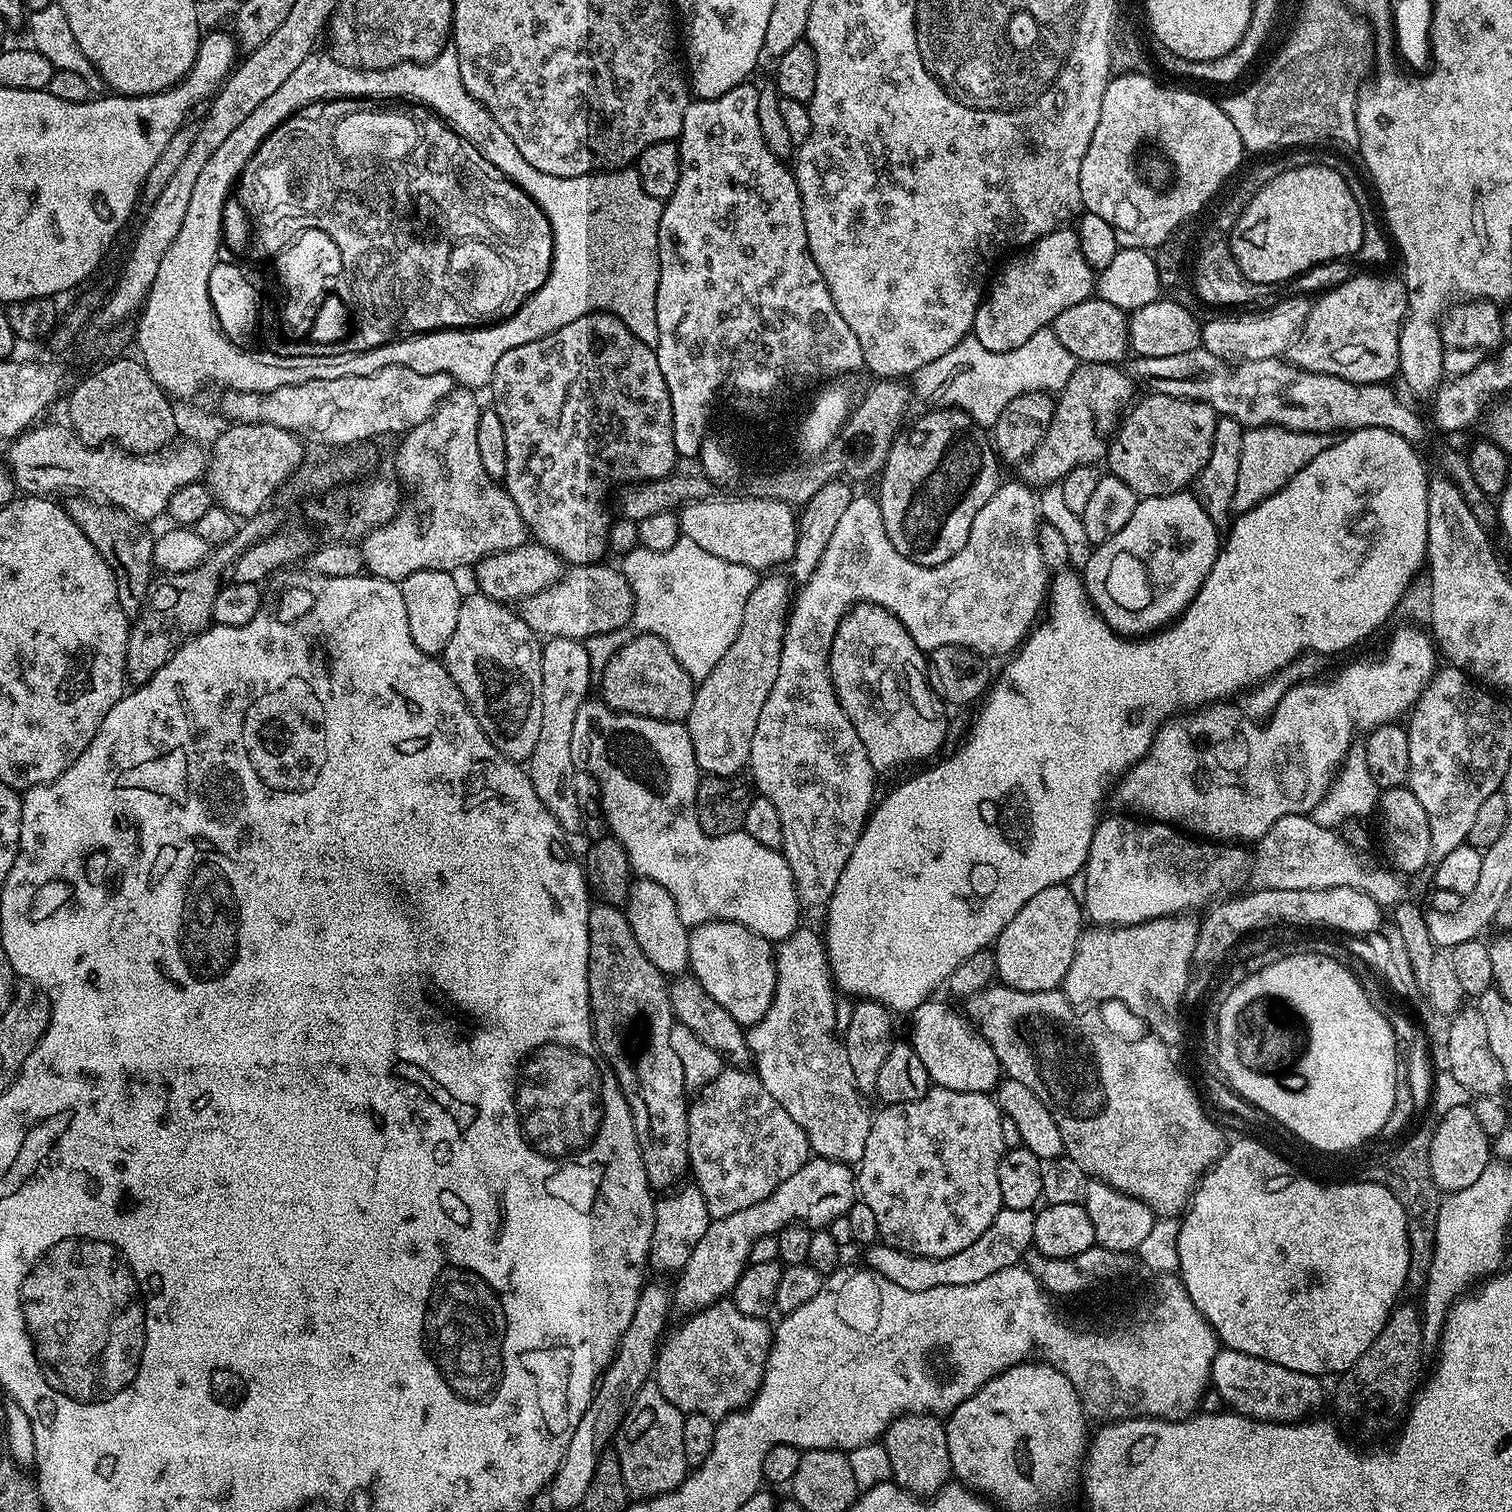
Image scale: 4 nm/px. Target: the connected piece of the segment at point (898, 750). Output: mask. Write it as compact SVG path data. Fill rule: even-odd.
M857 605L840 621L828 669L838 702L858 730L877 773L892 772L915 760L931 761L948 736L946 704L929 684L922 667L925 660L906 626L880 605Z

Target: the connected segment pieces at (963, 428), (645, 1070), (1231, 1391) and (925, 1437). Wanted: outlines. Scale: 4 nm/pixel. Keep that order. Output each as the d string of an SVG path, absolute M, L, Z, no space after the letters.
M958 408L925 412L928 413L918 417L909 426L908 433L896 436L883 471L878 476L878 499L886 534L890 534L894 550L898 550L898 554L910 558L916 564L938 566L954 558L954 554L958 554L958 550L966 546L966 538L972 529L974 518L978 518L978 510L982 510L982 506L990 502L990 498L1002 483L999 468L1001 465L998 463L998 455L989 433L968 413Z
M593 903L588 909L588 937L588 993L596 1044L618 1078L628 1103L646 1178L653 1189L668 1190L679 1185L689 1171L690 1103L689 1097L684 1097L682 1062L678 1062L678 1054L670 1046L674 1017L668 997L669 981L642 954L623 907Z
M1221 1347L1212 1363L1211 1387L1225 1400L1231 1411L1242 1416L1252 1416L1255 1420L1268 1420L1271 1424L1294 1424L1311 1417L1312 1412L1320 1404L1324 1396L1321 1377L1302 1374L1298 1370L1286 1370L1286 1366L1278 1366L1274 1362L1266 1362L1262 1358L1254 1358L1250 1354L1242 1354L1233 1348Z
M909 1412L907 1416L900 1416L884 1431L882 1443L890 1458L892 1480L905 1492L931 1498L953 1479L946 1424L939 1415Z

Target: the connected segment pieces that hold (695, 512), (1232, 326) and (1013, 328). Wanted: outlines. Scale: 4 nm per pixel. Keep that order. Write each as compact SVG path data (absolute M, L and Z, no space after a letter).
M717 494L708 500L687 503L679 509L683 539L702 546L702 550L714 554L714 558L753 570L772 570L775 564L787 565L796 545L798 516L793 505L747 494L740 494L733 500L723 500L722 496Z
M1292 296L1281 304L1274 304L1263 310L1245 311L1248 312L1245 316L1216 316L1208 321L1205 319L1200 329L1202 347L1217 356L1219 360L1229 362L1275 360L1283 357L1302 330L1312 309L1313 301L1307 300L1304 296Z
M1061 227L1043 236L1023 251L1004 270L994 288L987 293L972 323L973 339L991 353L1018 349L1042 328L1047 328L1058 314L1089 299L1095 291L1096 272L1089 266L1081 248L1079 233Z

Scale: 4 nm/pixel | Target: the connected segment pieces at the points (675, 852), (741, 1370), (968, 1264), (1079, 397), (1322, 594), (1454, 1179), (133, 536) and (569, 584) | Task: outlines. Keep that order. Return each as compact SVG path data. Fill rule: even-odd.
M589 698L585 700L584 705L578 710L578 718L574 718L574 735L570 738L570 754L574 754L574 762L577 769L590 773L598 782L609 833L615 836L618 842L622 842L622 846L632 863L633 873L637 877L658 882L658 886L663 886L666 890L670 890L670 898L674 898L674 902L678 906L678 914L682 923L695 926L706 922L714 922L715 920L738 922L742 926L762 934L762 938L773 942L787 940L790 934L794 934L797 928L801 927L800 908L802 909L802 901L800 895L796 893L794 874L786 862L783 851L770 846L762 846L762 842L754 842L754 838L750 838L750 834L743 830L731 832L725 836L711 836L702 830L702 826L698 822L698 814L696 813L696 788L700 785L702 773L700 767L696 765L694 746L690 742L690 734L683 723L670 720L655 720L645 716L632 716L629 712L615 712L610 705L604 703L603 699Z
M725 1298L692 1313L676 1329L673 1327L658 1349L654 1369L654 1383L662 1390L662 1394L666 1394L666 1402L673 1404L679 1412L697 1412L713 1418L723 1418L745 1407L760 1388L768 1351L772 1349L773 1329L770 1324L768 1328L768 1322L759 1316L742 1314L742 1310L732 1305L731 1299Z
M1001 1207L994 1222L974 1242L974 1246L966 1246L966 1250L958 1250L958 1254L950 1254L946 1258L926 1258L912 1256L889 1244L876 1242L868 1252L867 1267L877 1272L882 1278L890 1278L902 1290L934 1290L938 1286L970 1286L982 1282L982 1278L990 1278L990 1274L998 1274L1000 1270L1017 1267L1027 1257L1033 1247L1034 1218L1033 1209L1010 1210Z
M1080 364L1074 370L1074 374L1070 374L1070 382L1066 382L1064 389L1058 393L1053 418L1045 436L1037 448L1033 450L1032 455L1022 464L1022 469L1024 469L1023 483L1029 486L1052 483L1055 485L1078 465L1095 465L1096 460L1103 461L1108 451L1110 437L1115 433L1126 409L1133 403L1132 388L1134 389L1134 381L1123 367L1114 364Z
M1357 428L1357 429L1355 429L1355 430L1352 430L1352 431L1349 431L1349 432L1348 432L1348 433L1347 433L1347 434L1344 434L1344 435L1341 435L1341 436L1344 436L1344 437L1342 437L1342 438L1341 438L1341 440L1340 440L1340 441L1338 441L1338 442L1337 442L1337 444L1336 444L1336 441L1335 441L1335 442L1332 442L1332 443L1329 443L1329 445L1328 445L1328 447L1326 447L1326 448L1324 448L1324 449L1323 449L1323 450L1322 450L1322 454L1318 454L1318 458L1314 458L1314 459L1313 459L1313 460L1311 460L1311 462L1309 462L1309 463L1308 463L1308 464L1307 464L1307 465L1306 465L1306 466L1305 466L1305 467L1304 467L1304 468L1303 468L1303 469L1302 469L1302 470L1298 470L1298 474L1294 474L1294 478L1290 478L1290 482L1289 482L1289 483L1288 483L1288 484L1287 484L1287 486L1285 486L1285 488L1284 488L1284 489L1282 489L1282 491L1281 491L1281 492L1276 492L1276 493L1274 493L1274 495L1273 495L1273 496L1271 496L1271 497L1270 497L1270 498L1266 498L1266 499L1265 499L1265 500L1264 500L1264 501L1262 501L1262 503L1261 503L1261 504L1259 504L1259 506L1257 506L1257 507L1256 507L1256 508L1251 508L1251 509L1250 509L1250 511L1249 511L1249 512L1242 512L1242 513L1239 513L1239 515L1237 515L1237 516L1236 516L1236 517L1235 517L1235 519L1233 519L1233 520L1232 520L1232 521L1231 521L1231 524L1230 524L1230 527L1229 527L1229 528L1228 528L1228 529L1227 529L1227 532L1226 532L1226 535L1225 535L1225 536L1224 536L1224 537L1223 537L1223 540L1222 540L1222 547L1221 547L1221 549L1220 549L1220 552L1219 552L1219 554L1218 554L1218 555L1216 555L1216 561L1215 561L1215 562L1214 562L1214 566L1213 566L1213 567L1212 567L1212 569L1211 569L1211 570L1210 570L1210 574L1209 574L1209 575L1208 575L1208 577L1206 577L1206 579L1205 579L1205 580L1204 580L1204 581L1203 581L1203 582L1202 582L1202 586L1201 586L1201 587L1200 587L1200 589L1199 589L1199 590L1198 590L1198 594L1197 594L1197 595L1196 595L1196 596L1195 596L1195 597L1194 597L1194 598L1193 598L1193 599L1192 599L1192 602L1191 602L1191 604L1189 604L1189 606L1188 606L1188 608L1187 608L1187 610L1186 610L1186 611L1184 611L1184 612L1183 612L1183 614L1181 614L1181 615L1180 615L1180 617L1178 617L1178 619L1177 619L1177 620L1176 620L1176 621L1175 621L1175 622L1173 622L1173 623L1171 623L1171 624L1169 624L1169 625L1167 625L1167 626L1165 626L1165 627L1163 627L1163 628L1161 628L1161 629L1159 629L1159 630L1157 630L1157 631L1155 631L1155 632L1153 632L1153 633L1151 633L1151 634L1145 634L1145 635L1143 635L1143 636L1141 636L1141 637L1139 637L1139 639L1136 639L1136 638L1129 638L1129 637L1127 637L1127 636L1125 636L1125 635L1123 635L1123 634L1121 634L1121 633L1119 633L1119 632L1115 632L1115 630L1114 630L1114 629L1113 629L1113 628L1111 628L1111 626L1109 626L1109 624L1107 624L1107 623L1106 623L1106 622L1105 622L1105 621L1104 621L1104 618L1103 618L1103 616L1101 616L1101 615L1100 615L1100 613L1099 613L1099 612L1097 612L1097 610L1096 610L1096 606L1095 606L1095 604L1093 604L1093 603L1092 603L1092 601L1091 601L1091 599L1090 599L1090 597L1089 597L1089 594L1088 594L1088 590L1087 590L1087 588L1085 588L1085 587L1084 587L1084 577L1083 577L1083 575L1081 575L1081 573L1080 573L1080 572L1079 572L1079 571L1077 571L1077 569L1076 569L1076 572L1075 572L1075 570L1074 570L1074 569L1072 569L1072 568L1063 568L1063 567L1064 567L1064 566L1065 566L1065 565L1066 565L1066 566L1068 566L1068 565L1069 565L1069 562L1070 562L1070 561L1069 561L1069 559L1068 559L1068 556L1069 556L1069 546L1068 546L1068 539L1067 539L1067 535L1066 535L1066 534L1065 534L1065 533L1063 533L1063 531L1062 531L1062 530L1061 530L1061 529L1060 529L1060 531L1059 531L1059 530L1058 530L1058 529L1056 529L1056 528L1054 528L1054 527L1052 527L1052 526L1048 526L1048 524L1046 524L1046 525L1043 525L1043 526L1042 526L1042 527L1041 527L1041 529L1040 529L1040 536L1039 536L1039 544L1040 544L1040 549L1041 549L1041 550L1042 550L1042 554L1043 554L1043 562L1044 562L1044 564L1045 564L1045 565L1047 565L1047 567L1048 567L1048 568L1049 568L1049 569L1050 569L1050 570L1051 570L1051 571L1054 571L1054 572L1055 572L1055 574L1054 574L1054 575L1053 575L1053 576L1052 576L1052 577L1051 577L1051 580L1050 580L1050 599L1049 599L1049 600L1048 600L1048 601L1047 601L1047 604L1046 604L1046 616L1047 616L1047 612L1048 612L1048 620L1044 620L1044 619L1041 619L1041 620L1040 620L1040 621L1039 621L1039 623L1037 623L1037 624L1036 624L1036 625L1035 625L1035 627L1033 627L1033 628L1032 628L1032 629L1031 629L1031 632L1030 632L1030 635L1029 635L1029 636L1028 636L1028 637L1027 637L1027 639L1025 639L1025 640L1024 640L1024 641L1023 641L1023 643L1021 643L1021 645L1020 645L1020 647L1019 647L1019 649L1018 649L1018 651L1017 651L1017 652L1016 652L1016 653L1015 653L1015 655L1013 655L1013 656L1012 656L1012 657L1011 657L1011 659L1009 659L1009 660L1008 660L1008 661L1007 661L1007 663L1008 663L1008 662L1009 662L1009 664L1008 664L1008 665L1006 665L1006 666L1005 666L1005 668L1004 668L1004 669L1002 669L1002 670L1001 670L1001 672L1000 672L1000 677L998 677L998 678L997 678L997 680L996 680L996 677L995 677L995 680L994 680L994 683L993 683L993 684L992 684L992 685L991 685L991 687L989 687L989 688L988 688L988 689L987 689L987 692L986 692L986 699L985 699L985 700L984 700L984 701L983 701L983 704L984 704L984 703L985 703L985 704L984 704L984 709L982 709L982 710L981 710L981 712L980 712L980 713L978 713L978 714L977 714L977 716L976 716L976 725L974 725L974 726L973 726L973 728L972 728L972 729L970 729L970 730L969 730L969 732L968 732L968 741L966 741L966 742L965 742L965 744L964 744L964 745L962 745L962 746L961 746L961 748L960 748L960 749L958 749L958 750L957 750L957 752L956 752L956 753L954 753L954 754L953 754L953 756L948 756L948 757L946 757L946 758L945 758L945 760L944 760L944 761L942 761L942 762L941 762L941 764L936 764L936 763L933 763L933 764L932 764L932 765L931 765L931 766L928 766L928 767L932 767L932 766L933 766L933 768L928 768L928 769L926 769L926 770L925 770L925 772L920 772L920 773L918 773L918 774L917 774L917 776L912 776L912 777L910 777L910 778L909 778L909 780L908 780L908 781L906 781L906 782L905 782L905 784L900 784L900 785L898 785L898 786L897 786L897 788L896 788L896 789L894 789L894 790L893 790L893 792L892 792L892 793L890 793L890 794L889 794L889 796L888 796L888 797L886 797L886 798L885 798L885 800L884 800L884 801L882 801L882 800L883 800L883 799L881 799L881 800L880 800L880 801L879 801L879 803L877 803L877 804L876 804L876 805L875 805L875 807L873 807L873 809L872 809L872 811L871 811L871 813L870 813L870 815L869 815L869 817L868 817L868 822L867 822L867 824L865 824L865 825L864 825L864 832L863 832L863 834L861 834L861 836L860 836L860 837L859 837L859 838L858 838L858 842L857 842L857 843L856 843L856 845L855 845L855 846L854 846L854 850L853 850L853 851L852 851L852 853L851 853L851 854L850 854L850 862L846 862L846 870L842 870L842 878L838 878L838 886L834 886L834 894L833 894L833 895L832 895L832 897L830 897L830 898L829 898L829 899L828 899L828 903L827 903L827 905L826 905L826 911L828 911L828 936L827 936L827 932L826 932L826 947L827 947L827 949L828 949L828 964L829 964L829 965L830 965L830 967L831 967L831 968L832 968L832 979L833 979L833 981L834 981L834 984L835 984L835 987L836 987L836 988L837 988L837 989L839 989L839 991L840 991L840 992L841 992L841 993L843 993L843 992L842 992L842 991L844 991L844 992L849 992L849 994L850 994L850 995L852 995L852 996L856 996L856 997L852 997L852 998L863 998L863 999L866 999L866 1000L877 1000L877 1002L879 1002L879 1004L885 1004L885 1006L886 1006L886 1007L887 1007L887 1008L888 1008L888 1009L890 1009L890 1010L891 1010L891 1011L892 1011L892 1012L893 1012L893 1013L896 1013L896 1014L899 1014L899 1012L904 1012L904 1014L910 1014L910 1013L912 1013L912 1011L914 1011L914 1010L915 1010L915 1008L916 1008L916 1007L918 1007L918 1006L919 1006L919 1005L920 1005L920 1003L922 1003L922 1001L924 1001L924 1000L927 1000L927 999L929 999L929 997L931 997L931 996L932 996L932 995L933 995L933 993L935 993L935 992L932 992L932 991L934 991L934 990L935 990L935 988L941 988L941 989L943 989L943 988L944 988L944 987L945 987L945 985L947 985L947 983L948 983L948 979L949 979L949 978L950 978L950 974L954 974L954 969L956 969L956 967L958 967L958 965L960 965L960 963L962 963L962 962L966 962L966 958L971 958L971 957L972 957L972 955L973 955L973 954L978 954L978 953L979 953L979 952L983 952L983 951L985 951L985 950L988 950L988 949L991 949L991 948L992 948L992 947L993 947L993 945L995 945L995 942L996 942L996 939L997 939L997 938L999 938L999 936L1000 936L1000 935L1001 935L1001 934L1002 934L1002 930L1006 930L1006 926L1007 926L1007 925L1008 925L1008 923L1009 923L1009 922L1010 922L1010 918L1014 918L1014 914L1018 914L1018 910L1022 910L1022 906L1026 906L1026 902L1030 902L1030 898L1034 898L1034 894L1042 894L1042 890L1046 890L1046 889L1047 889L1047 888L1049 888L1049 887L1050 887L1050 886L1054 886L1054 885L1055 885L1055 884L1068 884L1068 883L1069 883L1069 881L1071 881L1071 879L1070 879L1070 878L1071 878L1071 876L1076 876L1076 877L1079 877L1079 876L1080 876L1080 875L1081 875L1081 873L1083 873L1083 870L1084 870L1084 864L1085 864L1085 862L1086 862L1086 861L1087 861L1087 860L1088 860L1088 855L1089 855L1089 854L1090 854L1090 846L1091 846L1091 845L1092 845L1092 839L1093 839L1093 838L1094 838L1094 834L1095 834L1095 833L1096 833L1096 827L1097 827L1097 825L1098 825L1098 824L1099 824L1099 823L1100 823L1100 821L1101 821L1101 819L1102 819L1102 811L1101 811L1101 812L1100 812L1100 803L1102 803L1102 802L1103 802L1103 800L1104 800L1104 795L1106 795L1106 794L1107 794L1107 792L1108 792L1108 795L1109 795L1109 792L1110 792L1110 789L1111 789L1111 788L1112 788L1112 787L1113 787L1113 784L1114 784L1114 781L1115 781L1115 780L1116 780L1116 779L1117 779L1117 777L1119 777L1119 776L1120 776L1120 775L1121 775L1121 774L1123 774L1123 773L1125 773L1125 772L1127 772L1127 771L1128 771L1128 769L1130 769L1130 768L1132 768L1132 767L1134 767L1134 766L1135 766L1135 764L1136 764L1136 763L1137 763L1137 762L1138 762L1138 761L1139 761L1139 760L1140 760L1140 759L1141 759L1141 758L1142 758L1142 757L1144 757L1144 756L1146 756L1146 755L1148 755L1148 752L1149 752L1149 751L1150 751L1150 750L1151 750L1151 749L1152 749L1152 742L1153 742L1153 740L1155 740L1155 738L1156 738L1156 733L1157 733L1157 732L1159 732L1159 731L1160 731L1160 729L1161 729L1161 727L1162 727L1162 725L1163 725L1163 724L1164 724L1164 723L1165 723L1165 722L1167 722L1167 721L1169 721L1169 720L1171 720L1171 719L1173 719L1173 717L1175 717L1175 716L1176 716L1176 715L1177 715L1177 714L1180 714L1180 713L1183 713L1183 712L1184 712L1184 711L1185 711L1185 710L1196 710L1196 709L1199 709L1199 708L1200 708L1200 707L1201 707L1201 706L1211 706L1211 705L1213 705L1213 704L1215 704L1215 703L1217 703L1217 702L1228 702L1228 701L1231 701L1231 700L1232 700L1232 699L1233 699L1233 698L1232 698L1232 697L1231 697L1231 696L1236 696L1236 695L1238 695L1238 696L1237 696L1237 697L1239 697L1239 696L1240 696L1240 695L1241 695L1241 694L1244 694L1244 693L1247 693L1247 692L1248 692L1248 691L1249 691L1249 690L1251 690L1251 689L1253 689L1253 688L1255 688L1255 687L1256 687L1256 685L1257 685L1257 684L1262 684L1262 683L1264 683L1264 681L1266 681L1266 680L1271 680L1271 679L1273 679L1273 677L1275 677L1275 676L1276 676L1276 675L1277 675L1277 674L1280 674L1280 673L1283 673L1283 672L1280 672L1280 671L1282 671L1282 670L1283 670L1283 668L1284 668L1284 667L1286 667L1286 666L1287 666L1287 664L1292 664L1292 663L1294 663L1294 662L1295 662L1295 660L1296 660L1296 659L1298 659L1298 658L1299 658L1299 656L1300 656L1300 651L1304 651L1304 652L1321 652L1321 654L1322 654L1322 655L1324 655L1324 656L1328 656L1328 655L1330 655L1330 654L1331 654L1331 652L1344 652L1344 651L1346 651L1346 650L1347 650L1347 648L1352 648L1352 647L1354 647L1354 646L1355 646L1355 644L1356 644L1356 643L1358 643L1358 642L1359 642L1359 640L1364 640L1364 639L1366 639L1366 638L1367 638L1367 636L1368 636L1368 635L1370 635L1370 634L1371 634L1371 632L1376 632L1376 631L1378 631L1378 630L1379 630L1379 628L1380 628L1380 627L1382 627L1382 626L1383 626L1383 624L1384 624L1384 623L1386 623L1386 622L1387 622L1387 620L1388 620L1388 615L1390 615L1390 614L1391 614L1391 612L1392 612L1392 611L1393 611L1393 612L1394 612L1394 613L1395 613L1395 612L1396 612L1396 611L1397 611L1397 609L1399 609L1399 606L1400 606L1400 600L1401 600L1401 599L1402 599L1402 598L1403 598L1403 596L1404 596L1404 593L1405 593L1405 592L1407 592L1407 591L1408 591L1408 589L1409 589L1409 588L1411 588L1411 586L1412 586L1412 581L1413 581L1413 580L1415 580L1415 579L1417 579L1417 576L1418 576L1418 573L1419 573L1419 572L1416 572L1416 571L1418 571L1418 570L1419 570L1419 568L1420 568L1420 571L1421 571L1421 569L1423 569L1423 568L1424 568L1424 567L1425 567L1425 564L1426 564L1426 557L1427 557L1427 555L1428 555L1428 481L1429 481L1429 479L1430 479L1430 476L1429 476L1429 473L1427 473L1427 474L1426 474L1426 473L1424 473L1424 464L1423 464L1423 462L1422 462L1422 461L1420 461L1420 456L1419 456L1419 454L1418 454L1418 453L1416 453L1416 451L1417 451L1417 449L1416 449L1416 448L1415 448L1415 447L1414 447L1414 445L1412 445L1412 444L1411 444L1411 443L1410 443L1410 442L1406 442L1406 438L1402 438L1402 437L1401 437L1401 436L1399 436L1399 435L1398 435L1398 434L1394 434L1394 433L1393 433L1393 432L1391 432L1391 431L1390 431L1390 430L1386 430L1386 429L1385 429L1385 428Z
M1468 1104L1454 1106L1435 1122L1436 1128L1431 1129L1430 1174L1441 1193L1457 1192L1472 1185L1486 1170L1490 1162L1490 1139L1479 1125L1474 1108Z
M72 498L69 500L72 501L67 501L66 507L72 515L72 520L83 530L86 538L90 538L90 542L96 547L98 554L102 554L102 558L108 563L114 574L118 602L122 606L122 610L129 618L139 616L144 599L147 598L149 587L154 580L152 555L156 541L153 533L148 533L144 529L147 527L129 512L115 508L107 502L97 502L92 498Z
M597 562L571 567L554 586L519 601L518 614L537 637L561 636L584 642L589 636L627 629L633 607L632 587L623 571L619 567L611 568L608 562Z

